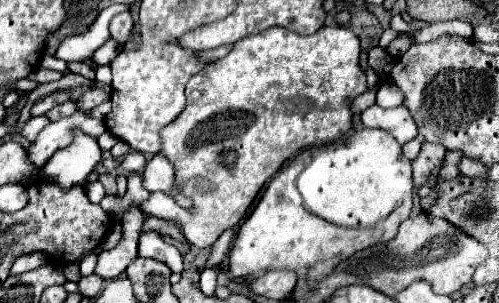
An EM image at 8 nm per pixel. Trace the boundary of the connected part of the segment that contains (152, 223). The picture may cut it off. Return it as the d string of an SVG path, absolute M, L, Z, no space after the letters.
M148 216L148 218L144 218L144 222L142 222L142 228L140 228L140 234L148 232L148 230L152 230L152 232L158 232L158 234L168 234L168 236L172 236L172 238L178 238L178 240L184 240L184 236L180 234L180 228L178 228L176 224L172 224L172 222L166 222L166 220L160 220L160 218L154 218L154 216Z

